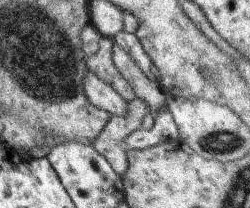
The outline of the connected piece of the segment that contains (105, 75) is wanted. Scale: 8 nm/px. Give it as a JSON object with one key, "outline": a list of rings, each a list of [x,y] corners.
{"outline":[[[101,37],[98,50],[85,60],[87,70],[111,86],[125,101],[131,101],[135,98],[133,88],[122,78],[111,59],[113,41],[110,37]]]}

